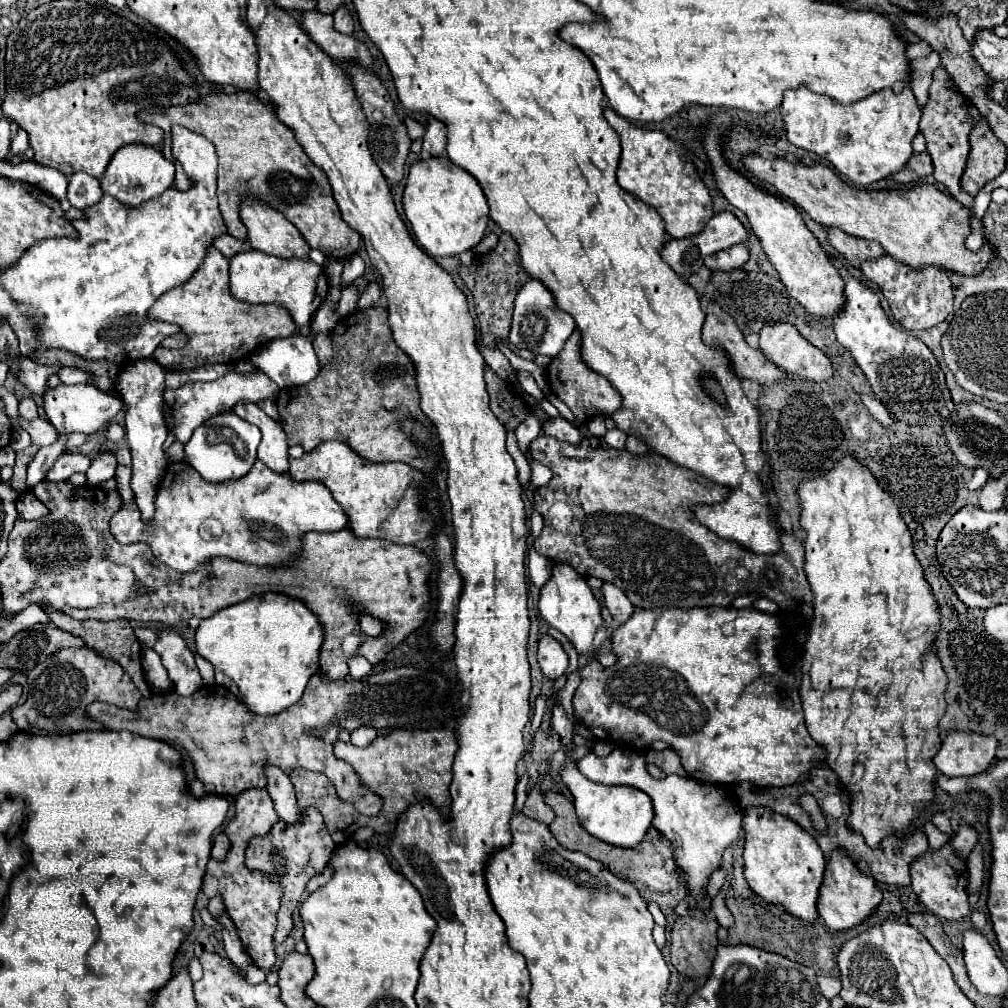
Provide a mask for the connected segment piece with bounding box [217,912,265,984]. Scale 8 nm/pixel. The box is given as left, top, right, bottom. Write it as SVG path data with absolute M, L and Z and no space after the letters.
M221 912L217 916L217 922L221 924L221 938L229 961L253 984L265 982L265 972L255 968L255 964L245 951L231 918L225 912Z

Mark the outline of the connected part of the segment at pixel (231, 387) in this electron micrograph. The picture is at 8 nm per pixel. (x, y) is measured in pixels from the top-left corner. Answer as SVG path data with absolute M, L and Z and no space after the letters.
M231 368L225 376L213 382L185 382L175 390L165 390L165 420L169 430L175 432L177 440L187 442L195 428L199 428L205 420L233 410L239 402L257 402L261 398L275 398L277 394L279 386L275 382L269 382L269 378L265 378L265 372L255 370L253 374L239 374L235 368Z

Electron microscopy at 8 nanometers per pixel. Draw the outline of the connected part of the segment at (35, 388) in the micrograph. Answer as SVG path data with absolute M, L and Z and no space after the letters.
M21 356L19 359L21 370L18 372L19 382L29 388L32 393L44 396L47 391L47 382L49 376L57 373L62 366L59 364L44 366L33 362L30 358L24 358Z

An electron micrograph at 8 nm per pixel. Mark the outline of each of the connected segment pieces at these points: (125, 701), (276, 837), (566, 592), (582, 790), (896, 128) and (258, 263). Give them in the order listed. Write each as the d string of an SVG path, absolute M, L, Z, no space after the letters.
M63 648L45 662L23 672L29 682L27 702L15 708L13 720L27 734L71 734L77 730L99 730L101 726L85 718L85 706L91 702L107 702L119 708L135 710L141 692L131 678L113 660L99 656L89 648Z
M315 806L305 808L305 822L297 822L297 826L285 826L285 822L277 822L269 834L253 836L249 840L249 846L245 850L245 866L249 870L259 870L265 874L271 874L277 878L277 882L283 884L283 896L281 896L281 908L277 912L277 930L275 930L275 946L285 942L293 928L293 912L301 904L301 898L305 894L305 886L313 874L319 874L325 864L329 862L331 854L335 850L335 842L331 840L325 822L321 818L321 812L317 812Z
M563 562L553 564L551 576L539 594L539 612L551 628L557 628L561 634L565 634L573 642L573 646L577 648L579 654L595 652L595 656L601 660L603 666L613 664L615 656L609 652L609 634L607 632L597 634L597 630L605 630L605 628L601 628L603 626L601 608L597 604L597 600L593 598L593 592L587 586L585 578L581 578L571 566L565 566Z
M567 758L561 776L573 794L577 818L591 836L621 848L633 848L645 838L647 828L651 826L653 820L653 802L647 798L645 792L633 786L607 786L607 784L591 782L577 770L577 764L571 758Z
M909 84L901 92L881 90L849 106L805 88L787 90L781 112L791 144L825 158L841 176L857 186L869 186L905 166L913 154L911 142L919 132L921 118L921 108Z
M257 250L239 252L231 258L231 268L229 268L231 296L249 304L275 302L277 306L283 306L291 314L297 330L309 328L313 314L325 302L327 290L329 290L329 284L321 266L317 266L311 260L283 260Z

